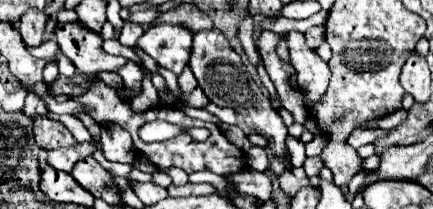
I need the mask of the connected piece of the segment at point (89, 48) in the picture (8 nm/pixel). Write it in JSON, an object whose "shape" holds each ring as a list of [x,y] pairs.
{"shape":[[[60,23],[56,27],[56,41],[60,51],[76,65],[84,75],[96,75],[102,71],[120,71],[128,59],[116,57],[104,51],[104,37],[84,29],[80,23]]]}

